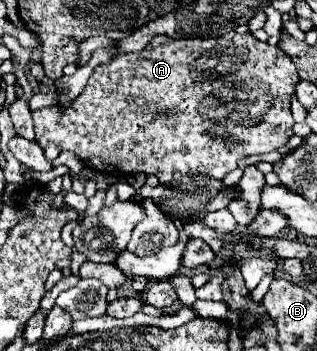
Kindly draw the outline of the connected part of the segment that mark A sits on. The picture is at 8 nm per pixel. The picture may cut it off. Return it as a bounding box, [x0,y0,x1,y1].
[33,31,299,185]

